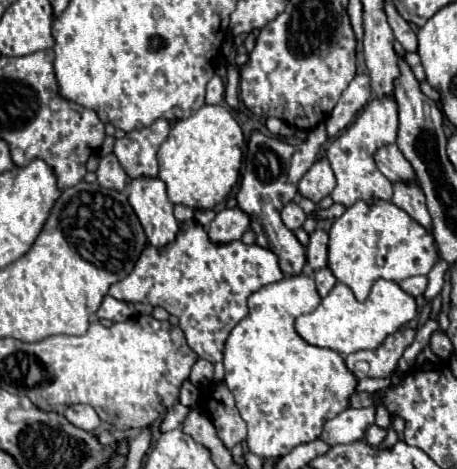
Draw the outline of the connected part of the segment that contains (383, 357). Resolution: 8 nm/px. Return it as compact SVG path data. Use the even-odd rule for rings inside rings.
M410 327L398 329L396 333L388 335L380 347L370 349L370 351L350 353L346 357L346 365L358 379L362 379L362 377L374 377L374 379L382 377L382 379L386 379L396 371L404 349L414 341L414 335L416 335L416 331L410 329ZM358 361L366 361L370 365L370 369L368 371L358 371L356 369Z

